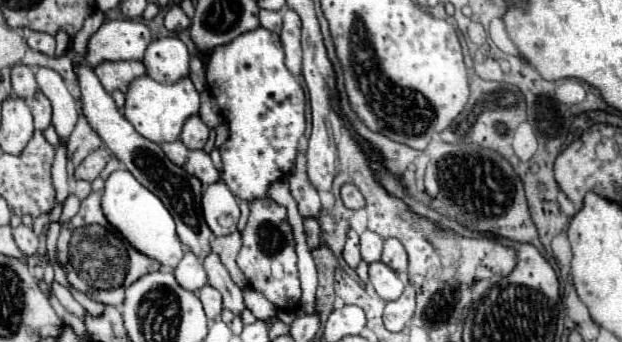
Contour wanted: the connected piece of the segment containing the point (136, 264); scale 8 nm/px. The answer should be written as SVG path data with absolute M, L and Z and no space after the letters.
M90 192L90 196L82 200L80 212L62 224L62 232L56 244L56 258L72 288L88 294L100 304L116 306L124 302L124 290L132 282L148 272L160 270L160 264L138 252L126 238L118 236L116 228L110 226L100 208L100 196L100 192Z

